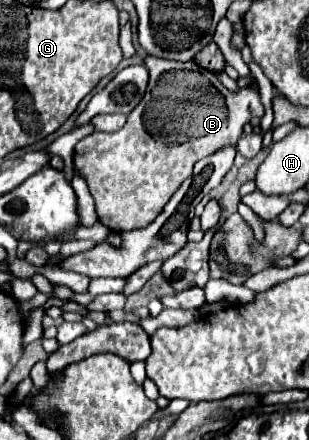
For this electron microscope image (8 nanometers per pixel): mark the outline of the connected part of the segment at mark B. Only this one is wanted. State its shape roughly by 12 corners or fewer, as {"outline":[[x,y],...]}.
{"outline":[[146,56],[126,126],[74,146],[112,232],[146,228],[260,94]]}

